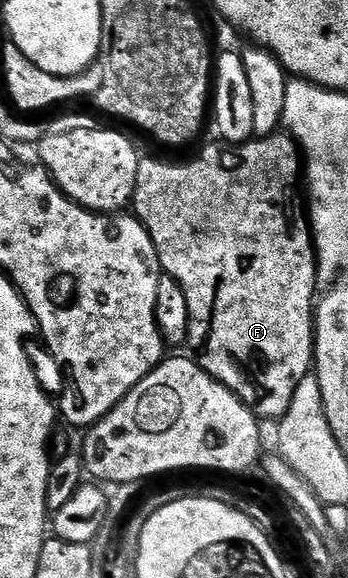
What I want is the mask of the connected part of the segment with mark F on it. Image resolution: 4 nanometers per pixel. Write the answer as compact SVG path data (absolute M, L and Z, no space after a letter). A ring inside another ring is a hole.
M273 134L265 136L259 141L264 153L260 160L236 160L228 168L228 160L216 148L208 148L197 160L188 160L185 164L171 164L168 160L141 159L138 166L138 178L136 179L136 193L132 196L134 212L139 219L144 221L150 238L156 247L156 257L160 259L160 267L163 275L173 276L182 286L186 294L186 306L188 307L188 335L195 338L196 335L204 336L204 349L198 355L198 363L205 372L212 375L213 380L219 380L230 391L240 397L242 403L248 405L261 421L279 421L290 410L291 399L294 398L295 387L306 378L314 368L314 354L316 346L316 330L314 327L314 305L318 300L316 284L318 285L318 265L316 263L316 245L314 232L304 220L296 224L296 236L292 236L292 224L288 221L288 208L280 197L280 188L284 188L296 175L302 172L302 153L300 145L292 139L291 135Z

